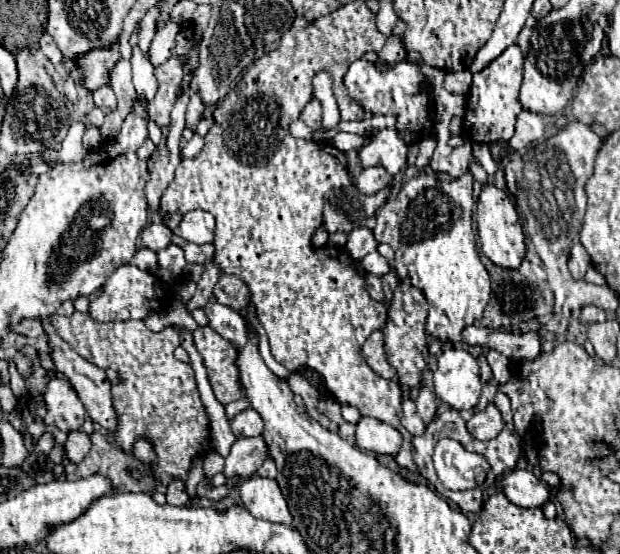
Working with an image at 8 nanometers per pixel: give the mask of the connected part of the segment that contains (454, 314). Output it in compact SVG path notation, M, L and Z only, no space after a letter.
M425 173L409 179L395 199L387 199L383 207L377 209L377 225L373 229L379 243L389 243L395 249L395 269L397 273L409 273L413 285L419 287L429 301L427 335L441 341L461 341L461 329L477 323L481 319L485 303L491 297L489 273L483 267L479 253L475 249L475 233L471 229L471 209L474 208L473 177L461 177L455 181L439 181L435 177L427 179Z

